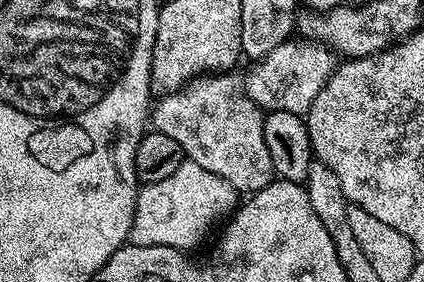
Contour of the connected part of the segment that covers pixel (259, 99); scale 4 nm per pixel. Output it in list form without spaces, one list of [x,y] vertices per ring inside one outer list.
[[[289,39],[253,65],[256,66],[244,77],[244,86],[257,109],[268,113],[290,111],[304,115],[314,99],[318,99],[318,91],[322,91],[332,78],[332,72],[338,66],[338,57],[329,46],[307,39]]]

